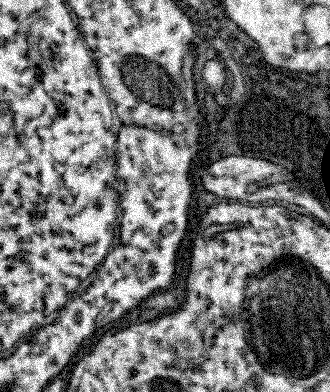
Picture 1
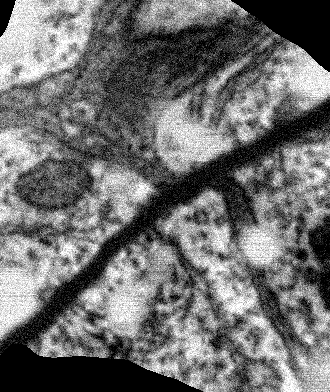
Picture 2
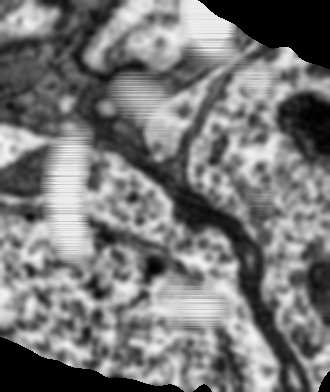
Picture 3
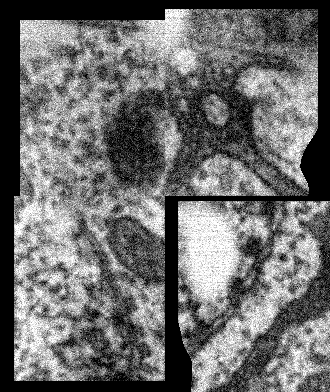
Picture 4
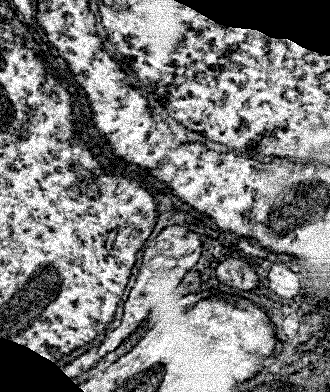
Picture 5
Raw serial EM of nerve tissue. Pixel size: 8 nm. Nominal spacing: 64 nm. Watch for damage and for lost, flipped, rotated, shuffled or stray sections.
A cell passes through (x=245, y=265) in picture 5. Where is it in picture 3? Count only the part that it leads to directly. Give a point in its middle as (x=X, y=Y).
(x=105, y=108)

